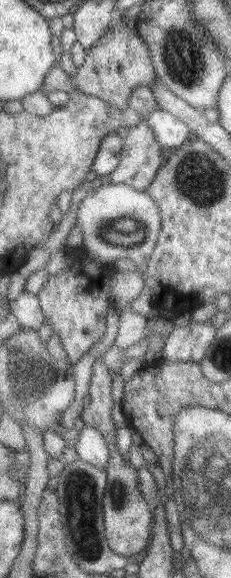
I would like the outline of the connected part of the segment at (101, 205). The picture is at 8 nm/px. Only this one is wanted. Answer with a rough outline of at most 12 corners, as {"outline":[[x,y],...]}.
{"outline":[[100,184],[74,225],[91,261],[143,271],[161,221],[144,191]]}

